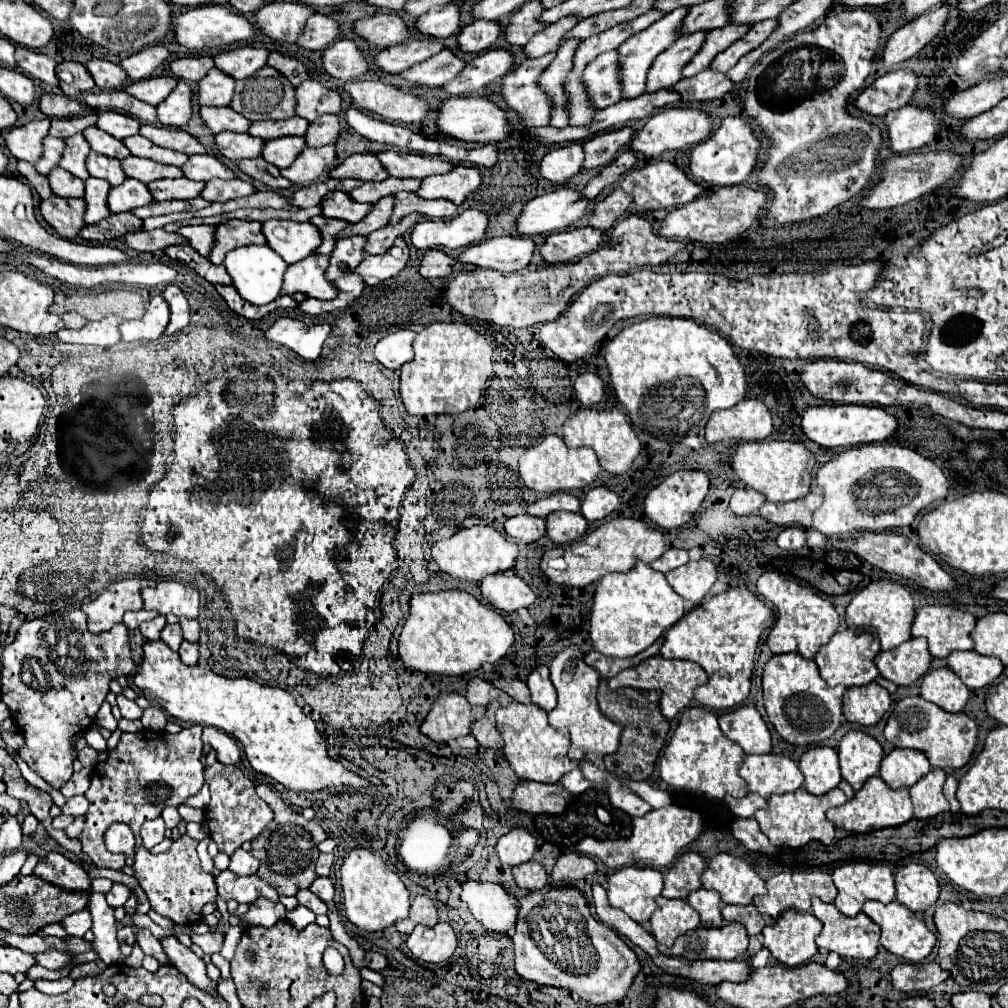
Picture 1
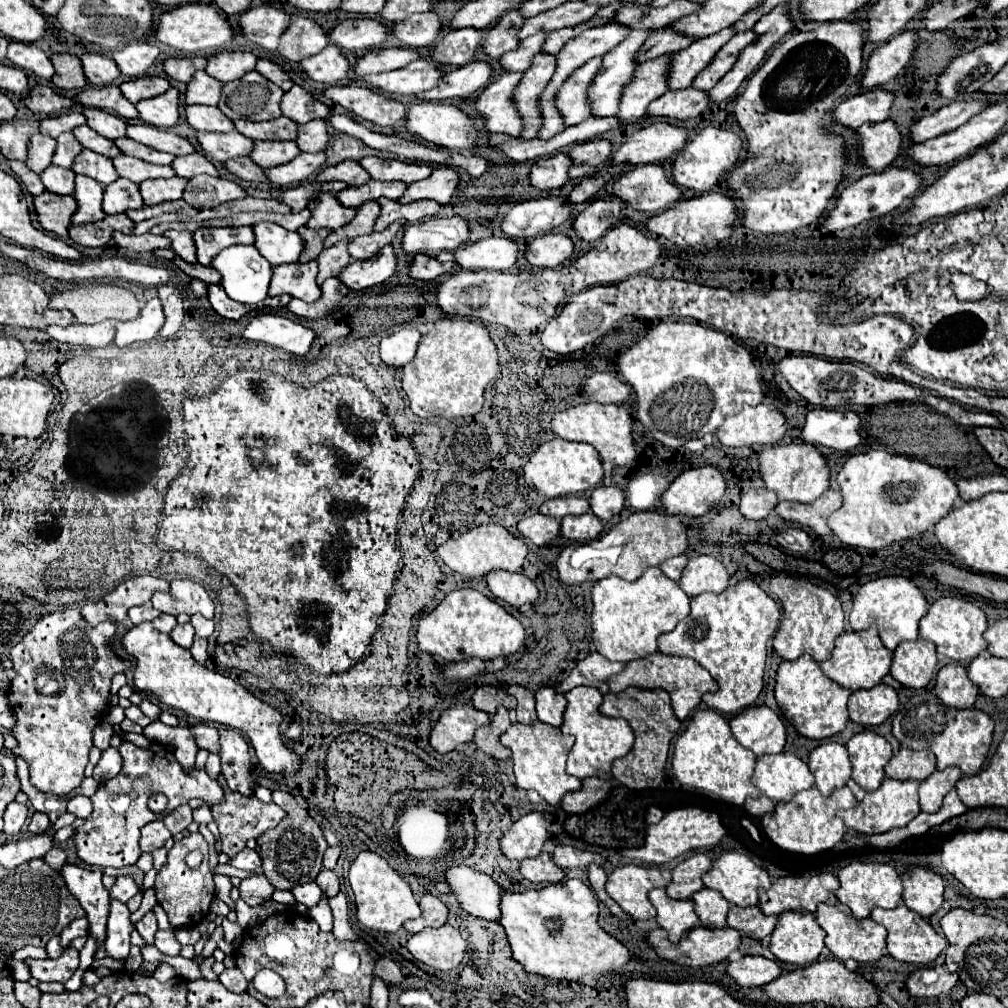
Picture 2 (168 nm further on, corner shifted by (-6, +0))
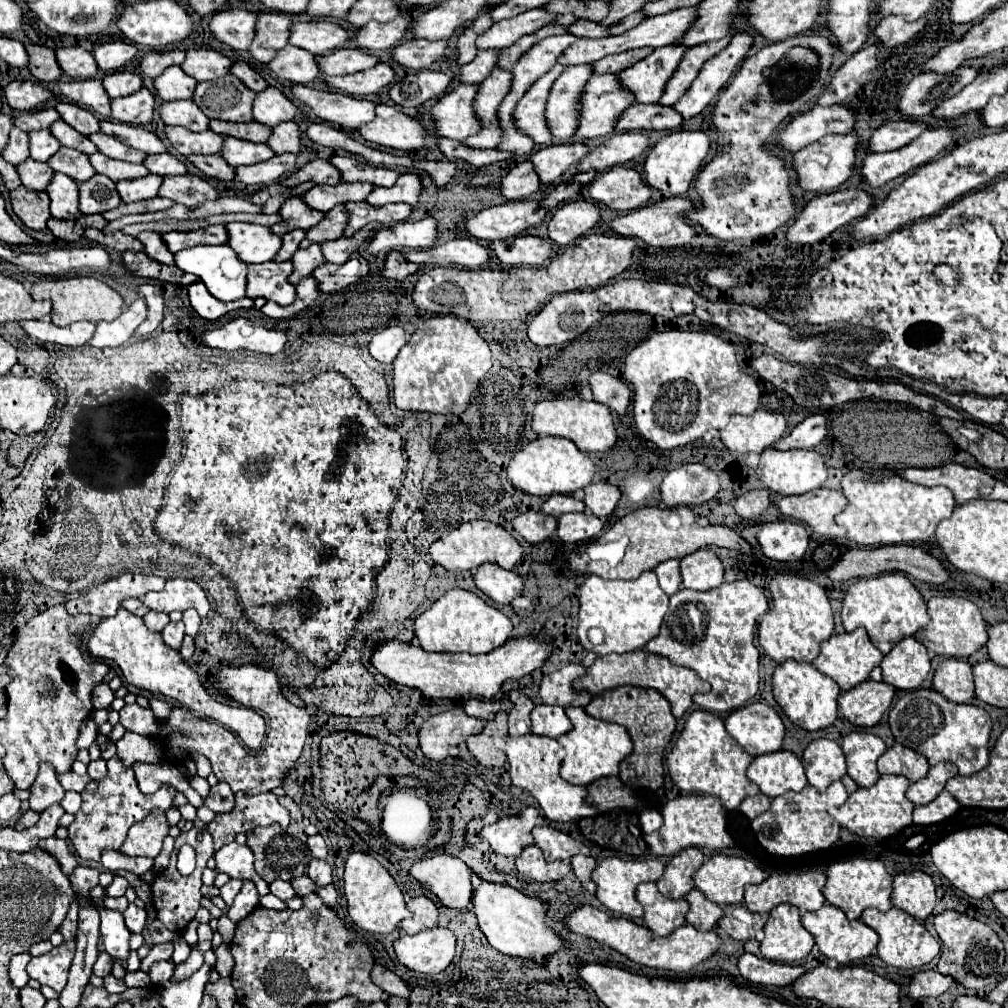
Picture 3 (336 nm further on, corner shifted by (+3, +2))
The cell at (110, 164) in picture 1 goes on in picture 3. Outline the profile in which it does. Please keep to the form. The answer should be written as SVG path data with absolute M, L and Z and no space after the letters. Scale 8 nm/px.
M60 147L48 161L52 171L58 171L58 173L64 173L68 177L72 177L74 181L86 181L88 177L92 177L96 171L92 169L88 157L80 151L74 151L70 147Z

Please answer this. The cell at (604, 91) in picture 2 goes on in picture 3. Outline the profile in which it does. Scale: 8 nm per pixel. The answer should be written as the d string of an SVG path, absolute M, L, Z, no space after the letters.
M590 65L566 67L550 89L550 97L546 101L546 125L552 137L560 139L560 143L574 139L574 131L578 125L574 103L578 101L578 95L582 93L590 77L592 77Z

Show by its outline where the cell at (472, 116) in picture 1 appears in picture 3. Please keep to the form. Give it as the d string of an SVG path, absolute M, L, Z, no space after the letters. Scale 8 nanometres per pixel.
M378 105L374 121L356 129L356 133L378 147L386 149L402 149L412 151L424 147L426 131L420 123L404 113L400 113L392 105Z

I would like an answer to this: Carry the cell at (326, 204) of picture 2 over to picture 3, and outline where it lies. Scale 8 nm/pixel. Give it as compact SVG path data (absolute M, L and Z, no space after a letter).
M290 197L282 203L280 207L280 217L282 221L278 225L272 227L272 231L276 233L286 233L286 231L292 231L292 229L304 229L308 231L310 227L314 227L324 215L320 211L314 211L310 209L300 197Z

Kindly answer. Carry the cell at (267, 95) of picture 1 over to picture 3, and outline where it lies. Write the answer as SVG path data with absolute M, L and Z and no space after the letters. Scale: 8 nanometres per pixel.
M234 75L220 77L218 81L196 83L194 103L206 113L208 119L222 121L252 121L254 91L242 85Z

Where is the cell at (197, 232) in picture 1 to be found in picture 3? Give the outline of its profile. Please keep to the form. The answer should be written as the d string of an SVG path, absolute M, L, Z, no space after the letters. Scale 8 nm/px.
M144 231L144 233L138 233L136 237L138 237L138 241L144 245L142 251L144 251L150 259L154 259L154 261L158 261L158 263L162 263L162 265L174 265L174 255L166 249L166 243L162 241L162 237L160 237L158 233Z

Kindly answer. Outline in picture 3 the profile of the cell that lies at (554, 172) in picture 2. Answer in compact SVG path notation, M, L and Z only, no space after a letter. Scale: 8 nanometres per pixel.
M522 161L514 165L500 183L500 193L510 201L528 199L538 189L540 189L540 179L534 173L530 161Z

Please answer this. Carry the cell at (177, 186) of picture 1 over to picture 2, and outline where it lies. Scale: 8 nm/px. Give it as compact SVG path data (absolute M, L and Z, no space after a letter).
M171 177L171 179L151 179L139 185L145 205L157 205L163 201L175 201L183 197L187 179Z

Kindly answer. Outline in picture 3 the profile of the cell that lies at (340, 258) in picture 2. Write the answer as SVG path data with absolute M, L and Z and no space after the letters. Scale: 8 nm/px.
M310 245L308 249L298 249L290 259L294 265L294 273L290 273L290 283L298 283L302 277L312 275L312 271L324 263L320 245Z

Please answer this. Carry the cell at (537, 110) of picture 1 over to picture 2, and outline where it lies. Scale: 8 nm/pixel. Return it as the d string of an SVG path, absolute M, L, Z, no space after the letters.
M507 71L503 75L497 75L487 89L479 95L475 101L475 109L487 119L485 129L491 133L509 133L509 135L521 135L523 131L523 119L517 111L513 93L521 81L523 73Z

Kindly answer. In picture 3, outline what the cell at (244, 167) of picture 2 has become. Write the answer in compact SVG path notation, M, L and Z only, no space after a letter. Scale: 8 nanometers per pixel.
M190 155L186 159L190 163L194 163L196 169L202 171L206 177L212 177L218 181L232 181L234 179L234 167L230 167L220 155Z

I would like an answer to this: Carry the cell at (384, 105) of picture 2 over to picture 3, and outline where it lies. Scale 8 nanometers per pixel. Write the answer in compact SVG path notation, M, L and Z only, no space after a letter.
M294 85L292 95L298 101L302 101L304 105L308 105L320 121L336 123L344 129L356 129L374 119L376 103L372 103L372 101L354 99L344 93L314 91L314 89L302 87L302 85Z

